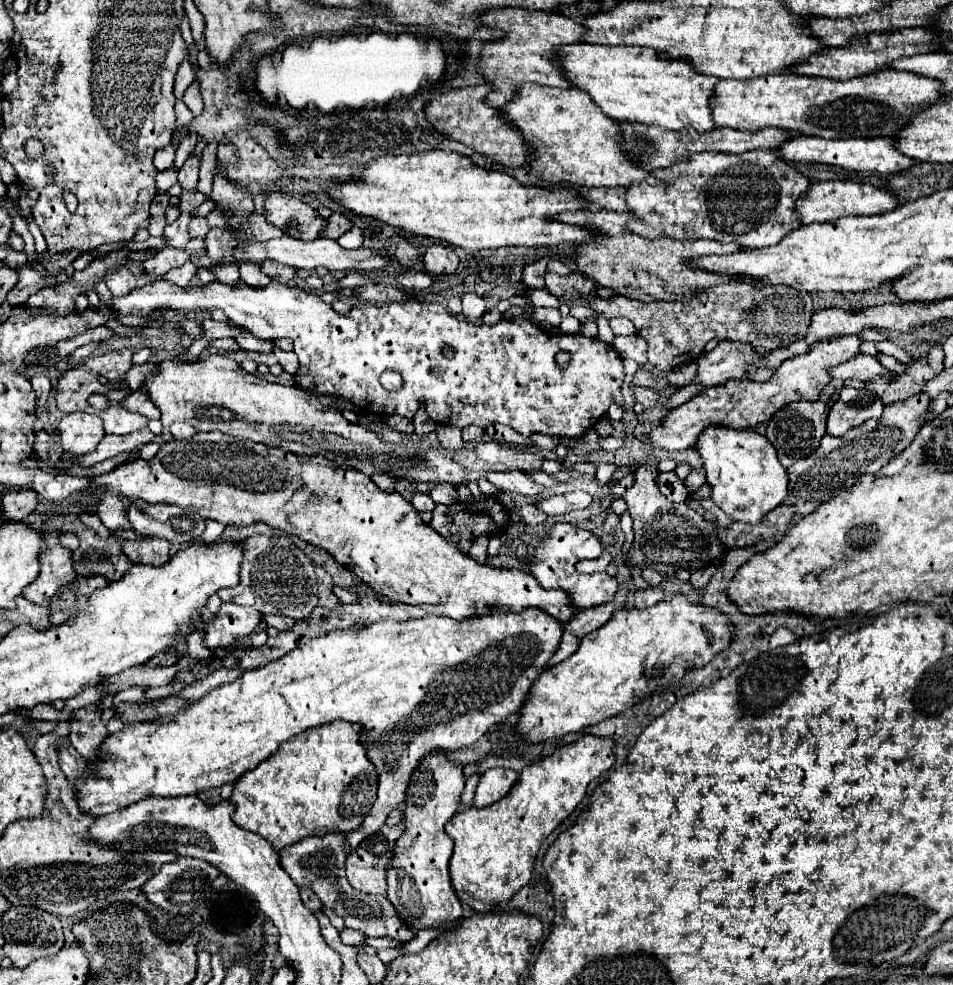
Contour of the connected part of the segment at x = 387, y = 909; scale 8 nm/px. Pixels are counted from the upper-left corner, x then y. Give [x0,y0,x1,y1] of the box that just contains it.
[280,834,416,944]

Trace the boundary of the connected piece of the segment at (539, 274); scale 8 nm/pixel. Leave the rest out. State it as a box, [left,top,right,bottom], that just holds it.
[522,258,548,288]

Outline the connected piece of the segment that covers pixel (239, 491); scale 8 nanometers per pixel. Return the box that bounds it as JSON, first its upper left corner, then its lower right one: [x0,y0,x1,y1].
[86,432,572,622]

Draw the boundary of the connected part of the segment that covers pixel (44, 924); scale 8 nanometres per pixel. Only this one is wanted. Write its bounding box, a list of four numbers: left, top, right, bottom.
[2,906,64,968]

